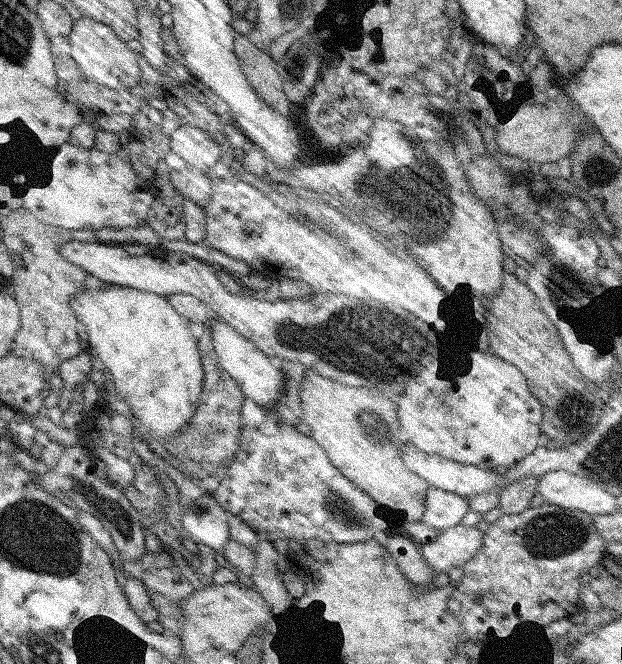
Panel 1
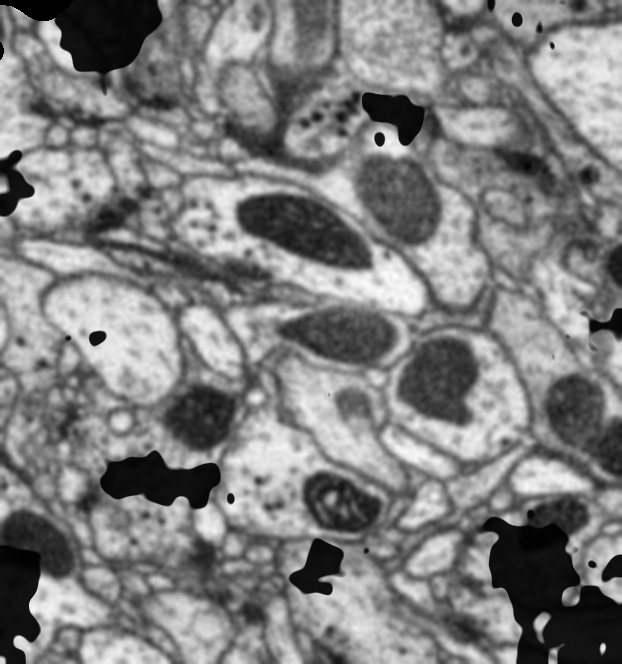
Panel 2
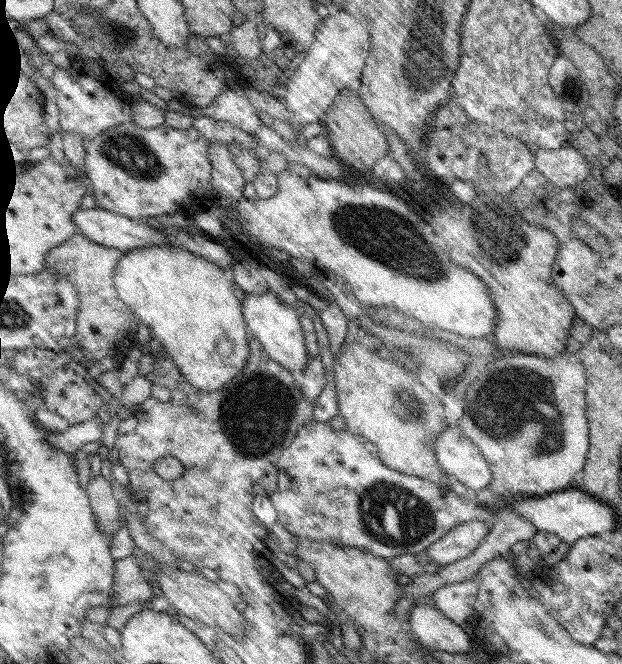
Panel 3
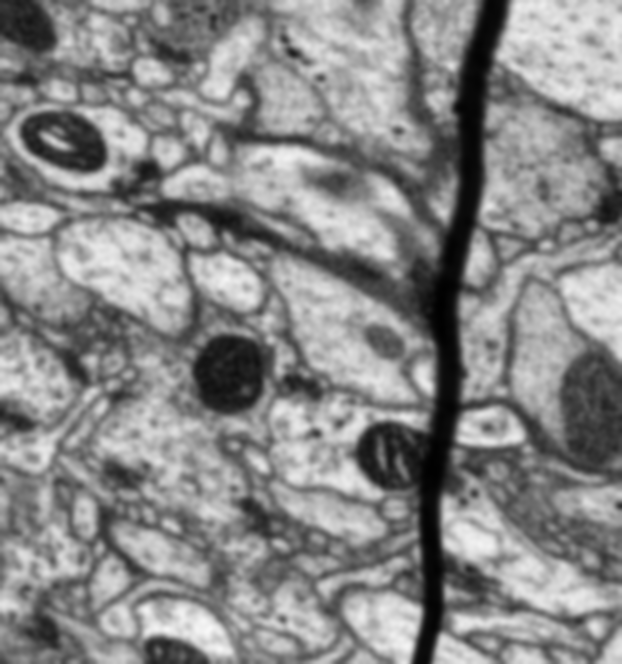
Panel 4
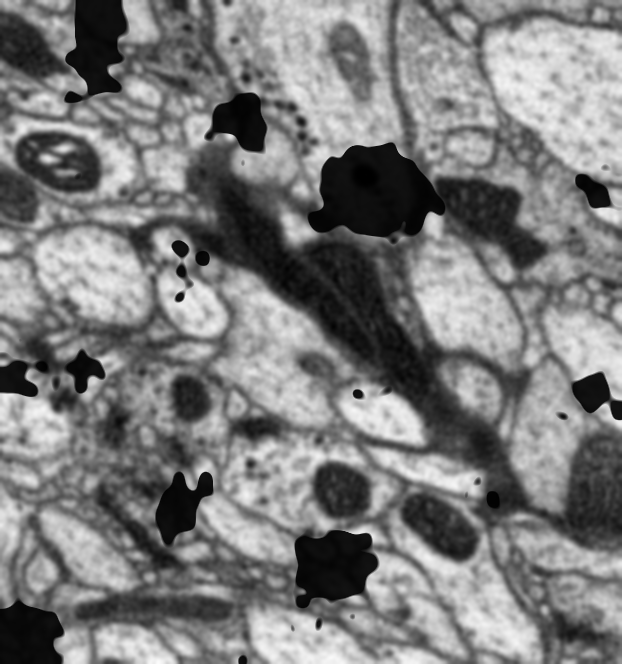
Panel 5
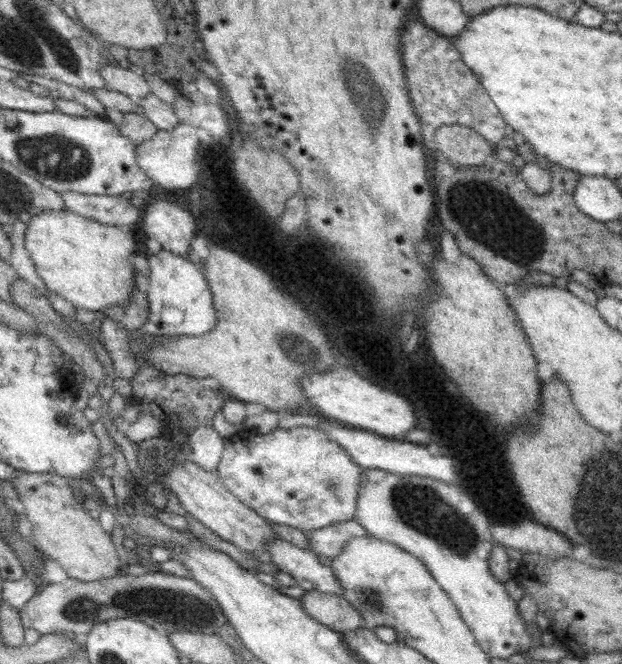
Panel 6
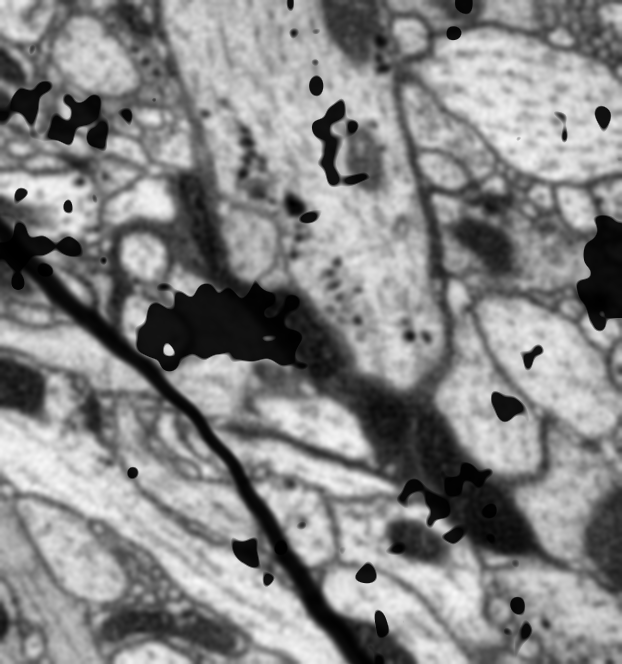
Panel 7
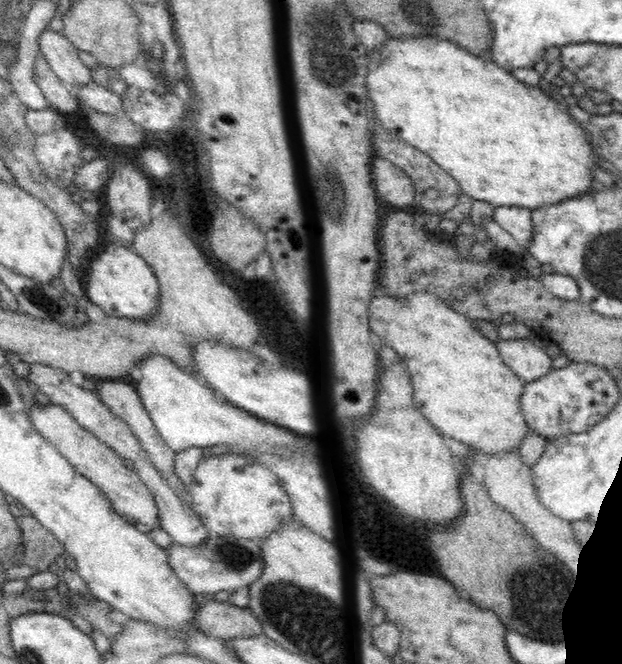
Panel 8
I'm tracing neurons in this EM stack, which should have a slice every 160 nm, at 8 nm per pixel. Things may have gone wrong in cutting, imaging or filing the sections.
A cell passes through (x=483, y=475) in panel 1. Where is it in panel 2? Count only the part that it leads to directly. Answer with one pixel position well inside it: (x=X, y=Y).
(x=410, y=453)

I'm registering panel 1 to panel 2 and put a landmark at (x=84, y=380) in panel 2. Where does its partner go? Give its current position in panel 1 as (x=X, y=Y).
(x=95, y=376)

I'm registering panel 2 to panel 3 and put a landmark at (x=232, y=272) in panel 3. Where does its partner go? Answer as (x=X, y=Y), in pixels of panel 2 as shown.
(x=149, y=276)

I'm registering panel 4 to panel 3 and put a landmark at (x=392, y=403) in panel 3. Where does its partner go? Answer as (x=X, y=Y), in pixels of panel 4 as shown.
(x=380, y=352)

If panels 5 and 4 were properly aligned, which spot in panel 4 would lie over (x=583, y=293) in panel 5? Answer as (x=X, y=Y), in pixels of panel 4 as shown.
(x=574, y=231)

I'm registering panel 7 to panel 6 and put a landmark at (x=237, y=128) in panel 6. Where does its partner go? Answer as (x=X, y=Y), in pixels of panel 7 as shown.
(x=221, y=168)

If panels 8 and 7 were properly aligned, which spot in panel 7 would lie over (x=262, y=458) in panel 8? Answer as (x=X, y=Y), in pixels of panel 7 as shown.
(x=287, y=479)

